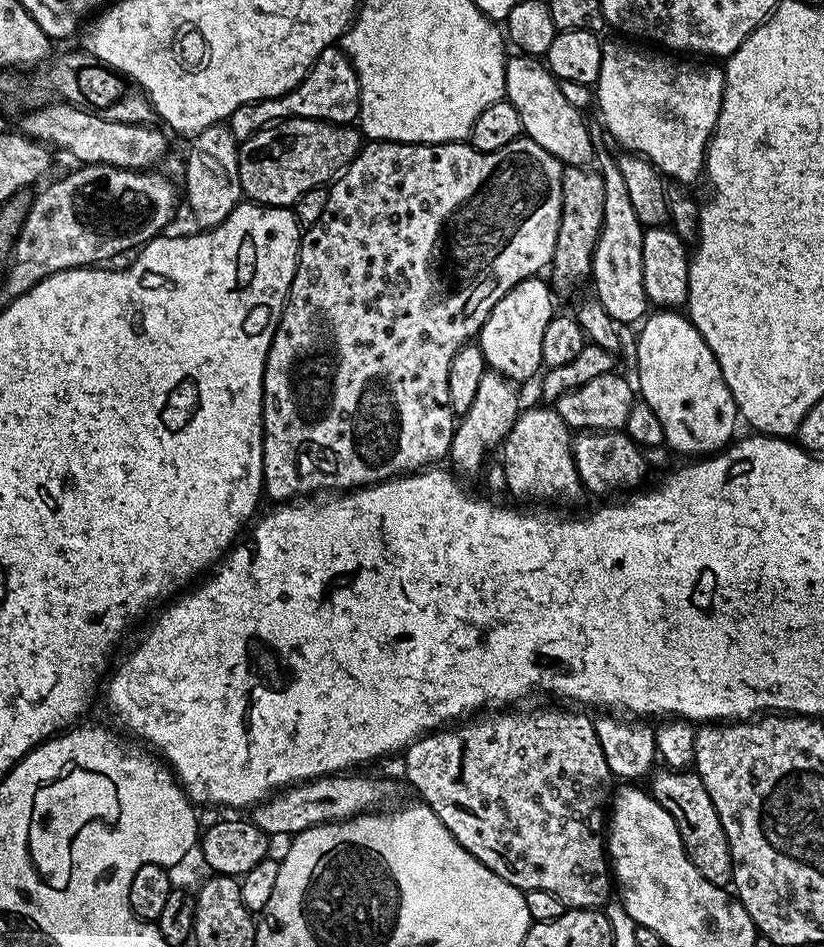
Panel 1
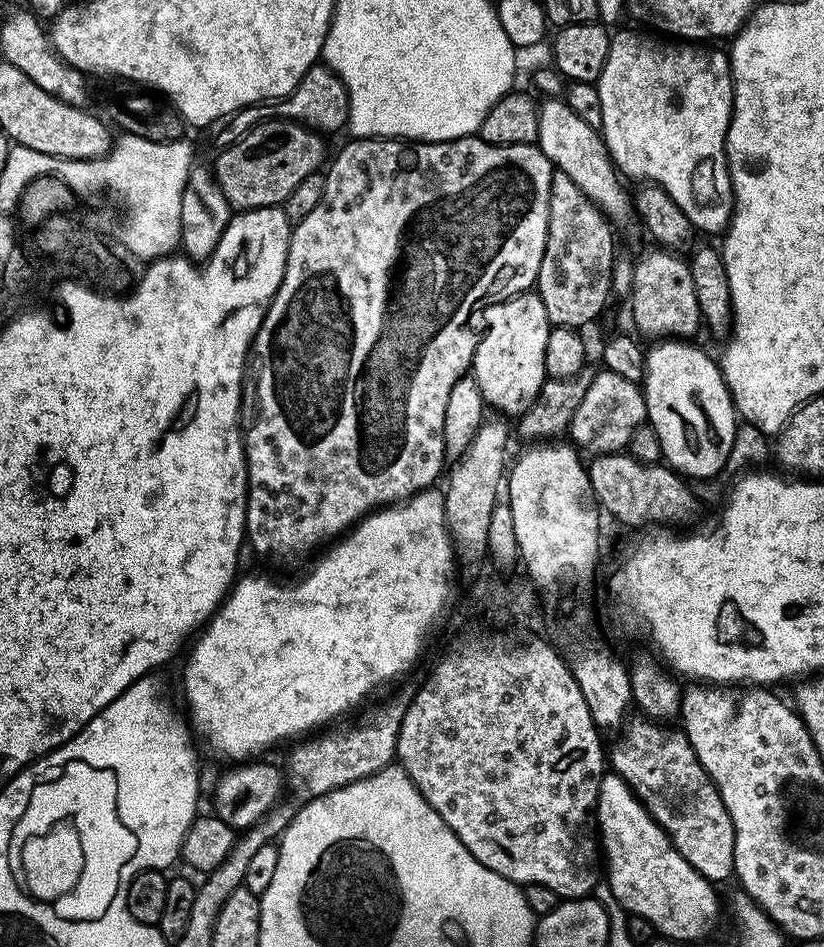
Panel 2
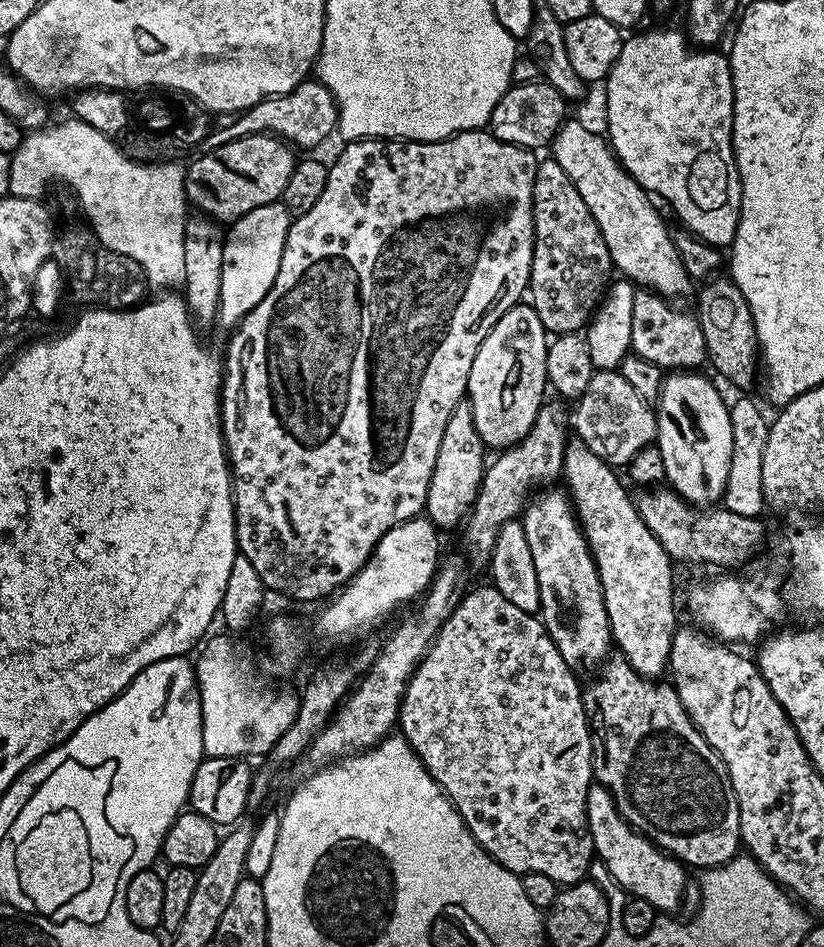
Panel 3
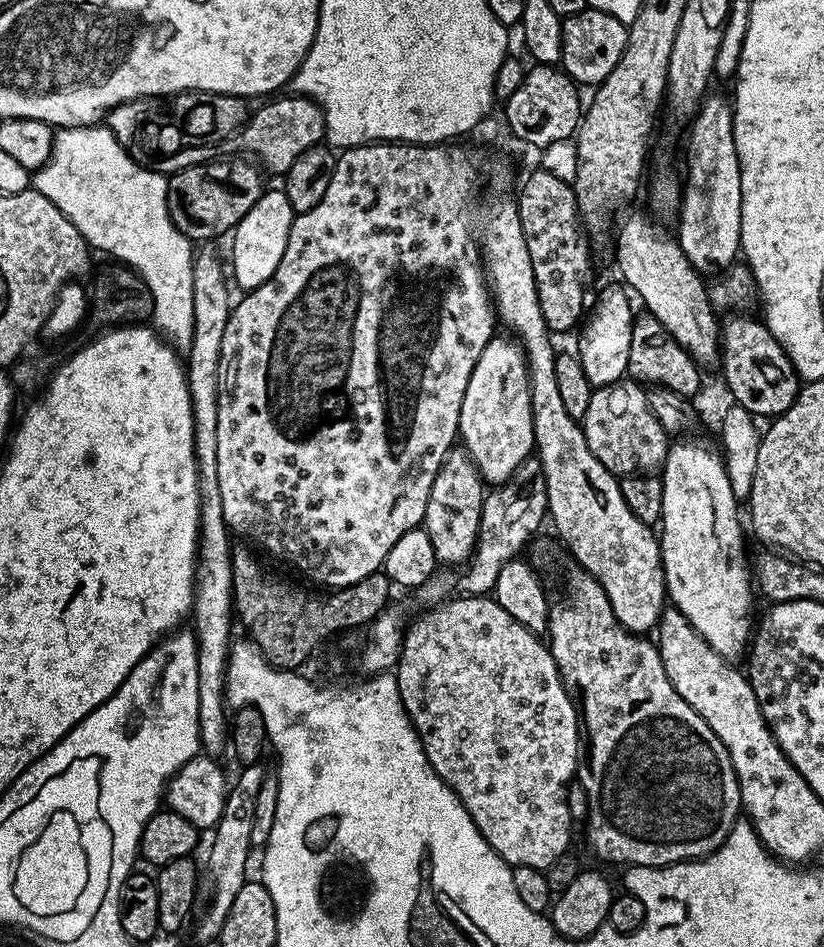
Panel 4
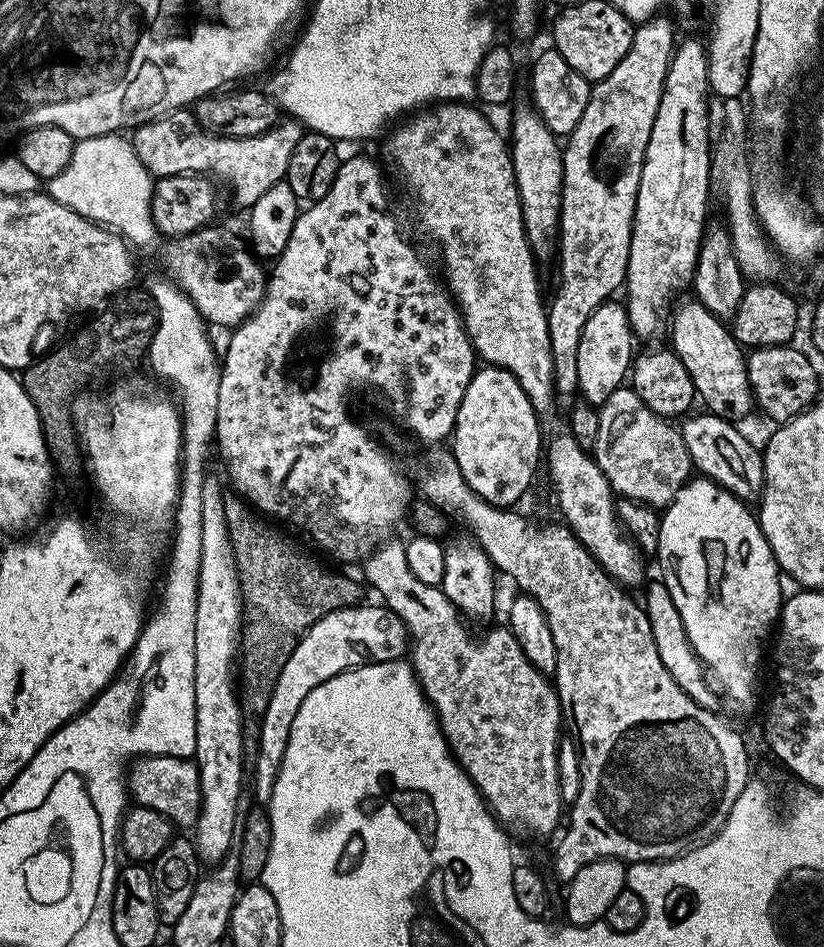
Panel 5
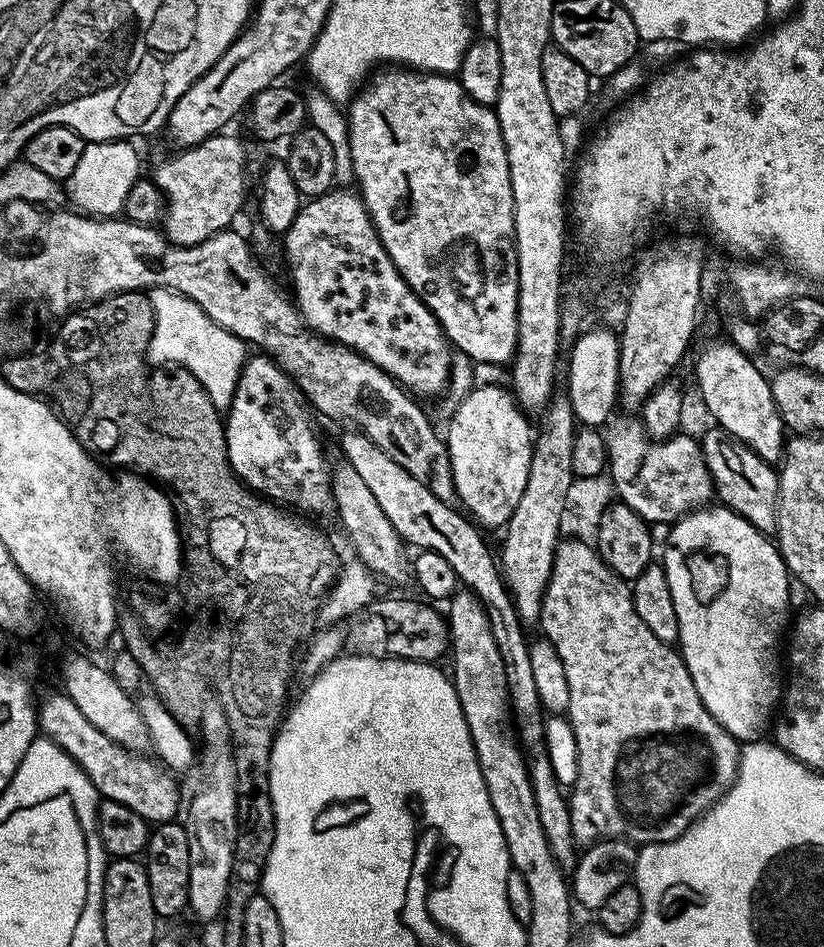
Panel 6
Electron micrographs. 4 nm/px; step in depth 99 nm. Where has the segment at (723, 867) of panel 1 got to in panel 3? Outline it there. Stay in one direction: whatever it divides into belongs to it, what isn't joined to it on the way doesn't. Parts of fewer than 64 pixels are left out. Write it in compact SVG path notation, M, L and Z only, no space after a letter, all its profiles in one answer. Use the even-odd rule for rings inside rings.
M619 654L605 660L599 669L598 675L600 677L589 688L587 685L586 691L583 693L584 711L588 714L588 722L592 729L592 775L595 783L601 784L612 795L612 799L616 801L618 814L628 825L636 832L639 832L641 836L645 836L646 839L652 841L661 852L667 852L668 855L673 856L689 869L700 868L699 870L707 870L709 868L719 868L720 865L733 860L742 848L738 798L734 794L732 783L722 758L718 758L718 754L712 749L710 742L706 742L706 738L702 738L702 734L696 729L694 722L686 714L676 689L672 687L671 683L653 682L649 677L639 676L625 662L624 657Z

